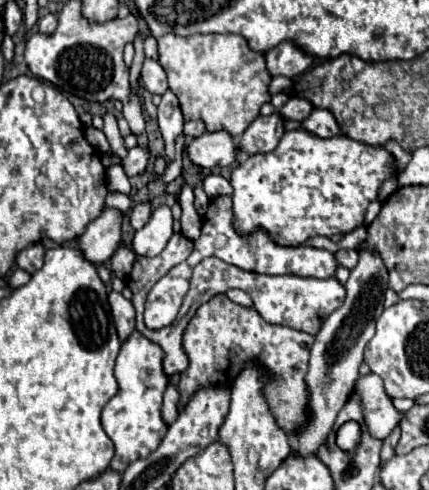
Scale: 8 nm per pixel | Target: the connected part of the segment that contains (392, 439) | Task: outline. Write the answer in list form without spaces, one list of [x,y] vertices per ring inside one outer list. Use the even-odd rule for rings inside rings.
[[[396,428],[386,440],[384,440],[384,446],[382,446],[382,454],[380,454],[380,464],[386,464],[386,460],[390,460],[394,456],[394,448],[398,444],[398,438],[400,438],[400,428]]]

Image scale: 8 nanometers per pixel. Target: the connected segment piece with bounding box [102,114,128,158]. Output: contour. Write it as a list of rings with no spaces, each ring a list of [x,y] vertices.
[[[104,114],[102,118],[104,118],[104,128],[102,128],[102,132],[106,134],[112,152],[118,154],[120,158],[126,158],[126,152],[128,152],[128,150],[126,150],[126,146],[124,146],[122,134],[120,134],[120,130],[118,130],[116,116],[114,116],[114,114]]]

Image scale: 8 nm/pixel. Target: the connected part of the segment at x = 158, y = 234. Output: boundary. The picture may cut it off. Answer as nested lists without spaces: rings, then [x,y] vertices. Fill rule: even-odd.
[[[168,206],[156,208],[152,212],[150,222],[134,234],[132,250],[142,256],[158,256],[166,248],[170,236],[174,234],[172,224],[174,224],[172,210]]]

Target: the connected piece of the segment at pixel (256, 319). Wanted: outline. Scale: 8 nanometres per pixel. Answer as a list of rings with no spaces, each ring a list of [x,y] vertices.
[[[216,294],[208,302],[204,302],[192,320],[188,322],[182,338],[184,352],[188,356],[188,368],[180,374],[180,402],[178,408],[182,408],[188,398],[206,384],[224,384],[230,386],[236,374],[252,362],[258,362],[274,374],[274,380],[264,388],[264,394],[268,398],[268,404],[280,424],[280,428],[292,436],[300,430],[300,426],[306,422],[306,404],[308,404],[308,390],[304,384],[304,376],[308,370],[308,356],[310,356],[310,344],[314,342],[314,336],[308,332],[300,332],[288,326],[276,326],[262,316],[254,308],[240,306],[232,302],[226,294]]]

